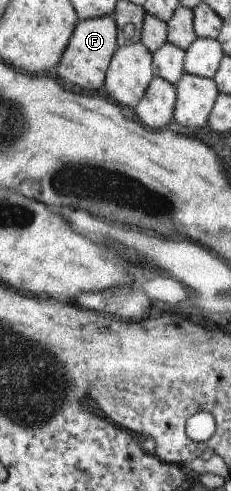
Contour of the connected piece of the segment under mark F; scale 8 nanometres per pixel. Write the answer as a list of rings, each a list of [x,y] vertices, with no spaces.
[[[114,16],[80,19],[69,40],[65,54],[57,64],[60,78],[82,90],[94,92],[94,90],[104,89],[110,63],[119,47],[118,33],[117,20]]]

